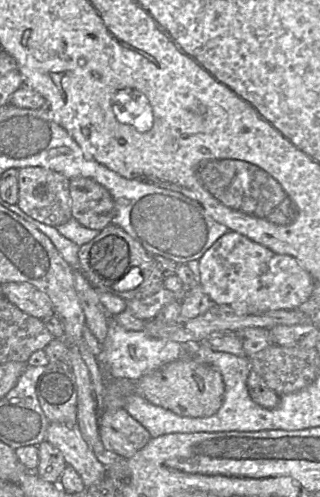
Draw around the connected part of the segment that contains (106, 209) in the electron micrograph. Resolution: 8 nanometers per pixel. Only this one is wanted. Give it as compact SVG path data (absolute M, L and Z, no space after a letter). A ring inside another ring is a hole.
M90 178L70 180L72 217L84 227L101 231L112 224L115 205L109 191Z

